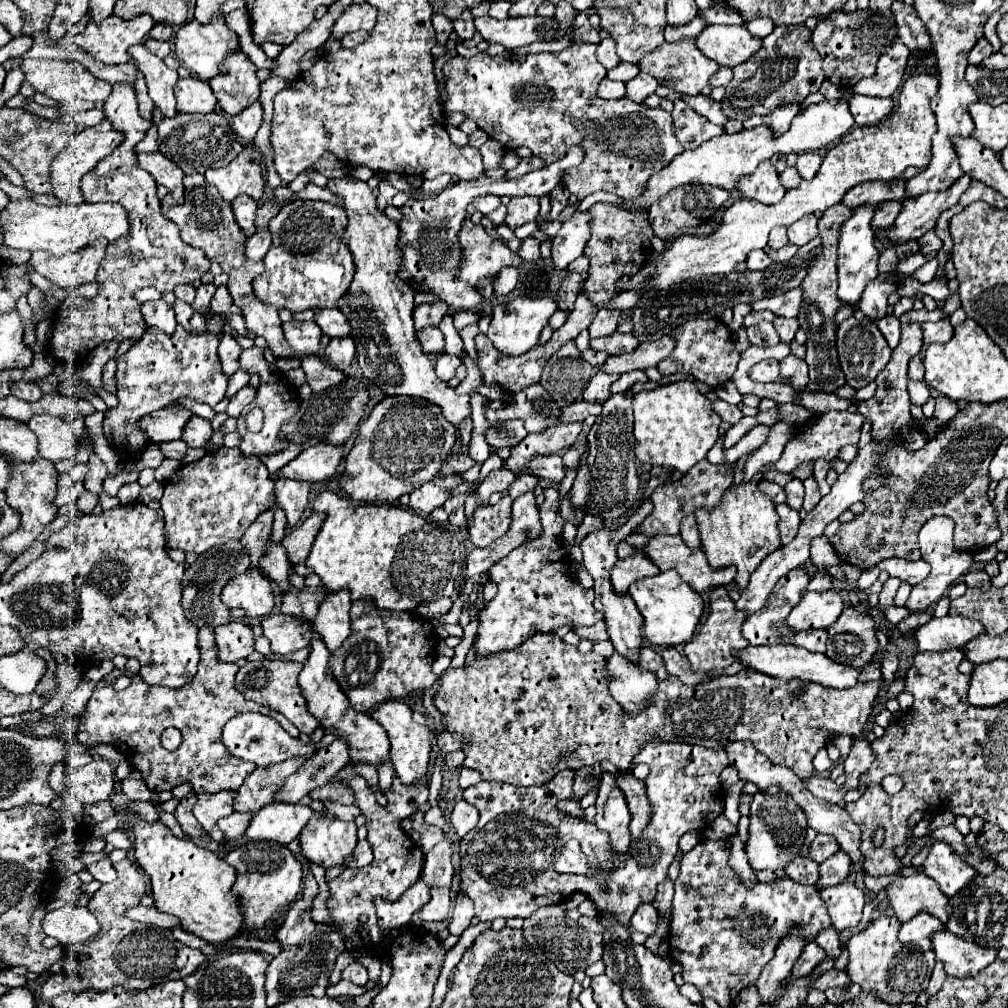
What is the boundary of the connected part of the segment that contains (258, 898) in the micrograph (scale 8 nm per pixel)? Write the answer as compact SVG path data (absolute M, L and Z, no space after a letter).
M246 842L232 850L224 860L236 868L236 884L232 890L240 902L244 918L242 932L252 934L266 928L268 922L280 918L286 908L290 908L302 890L302 864L282 844Z

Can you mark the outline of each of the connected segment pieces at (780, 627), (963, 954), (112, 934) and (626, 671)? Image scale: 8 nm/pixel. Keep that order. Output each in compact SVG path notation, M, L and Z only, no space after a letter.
M796 568L796 570L790 570L784 578L780 578L780 582L774 586L774 592L772 596L768 598L768 604L764 606L764 610L758 610L756 614L748 616L744 626L742 626L742 634L744 638L752 644L752 646L762 646L762 644L792 644L792 638L794 638L794 630L788 630L788 614L790 610L796 606L796 602L800 602L800 598L804 596L806 592L806 586L810 582L810 576L804 568Z
M938 930L932 934L932 948L936 952L936 960L944 964L946 974L956 978L974 976L996 960L996 950L982 948L956 934L950 934L948 930Z
M128 858L114 864L114 868L118 878L102 884L88 902L88 910L100 922L100 932L86 942L70 946L64 966L64 974L70 980L70 990L76 994L92 988L104 992L114 986L122 986L124 990L148 990L156 984L190 976L206 960L206 956L200 950L176 940L172 930L130 920L126 910L140 904L140 898L146 894L146 878Z
M616 650L606 658L604 670L612 698L616 698L628 714L640 714L640 710L648 708L648 702L658 686L656 674L650 670L640 670L636 664L616 654Z

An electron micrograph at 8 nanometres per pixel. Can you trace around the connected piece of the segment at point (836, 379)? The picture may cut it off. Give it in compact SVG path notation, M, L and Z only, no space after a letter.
M838 204L832 206L824 212L824 216L818 220L818 236L822 238L820 242L820 254L812 256L810 260L810 268L808 268L808 276L804 278L804 282L800 284L800 288L804 290L804 302L800 306L800 314L798 314L798 322L800 328L806 332L808 336L808 346L806 346L806 362L810 368L810 382L808 382L808 390L810 392L836 392L844 382L844 372L840 370L840 362L838 362L838 354L836 354L836 326L834 326L834 314L840 308L840 302L836 298L836 246L838 246L838 234L840 234L840 226L844 224L844 218L848 218L848 214L852 214L854 208Z

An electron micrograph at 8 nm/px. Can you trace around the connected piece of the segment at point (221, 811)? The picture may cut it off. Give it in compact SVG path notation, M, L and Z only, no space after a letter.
M220 790L220 794L196 794L198 802L194 806L194 816L202 828L216 840L224 840L224 834L216 828L216 822L234 812L236 790Z

